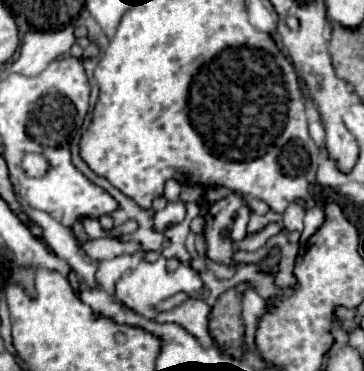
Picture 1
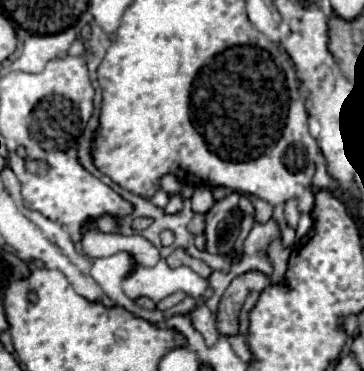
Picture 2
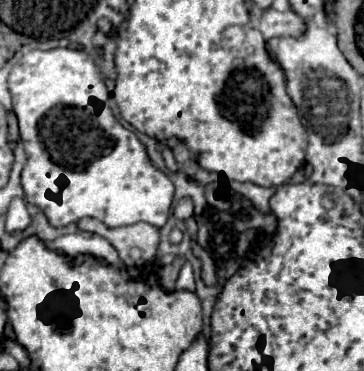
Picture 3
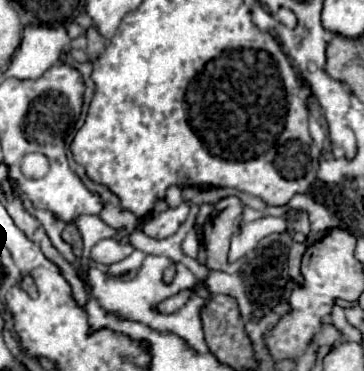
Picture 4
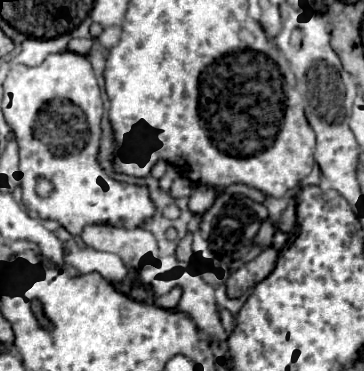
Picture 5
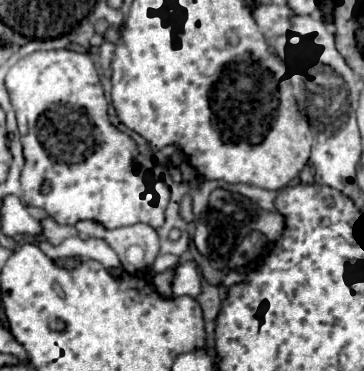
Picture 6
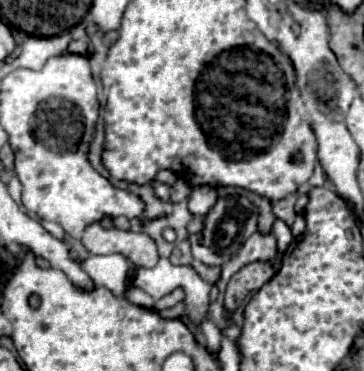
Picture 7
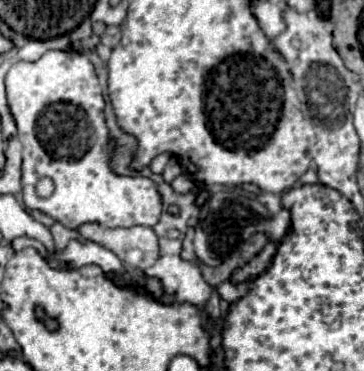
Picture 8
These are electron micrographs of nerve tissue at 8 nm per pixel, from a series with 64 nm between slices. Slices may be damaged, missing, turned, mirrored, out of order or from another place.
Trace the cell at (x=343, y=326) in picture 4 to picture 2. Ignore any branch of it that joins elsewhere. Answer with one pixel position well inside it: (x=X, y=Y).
(x=359, y=347)

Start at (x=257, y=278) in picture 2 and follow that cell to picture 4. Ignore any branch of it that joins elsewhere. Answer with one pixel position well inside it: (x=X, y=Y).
(x=225, y=330)

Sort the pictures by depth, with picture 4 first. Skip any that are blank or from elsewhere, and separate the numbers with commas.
4, 1, 2, 7, 5, 8, 6, 3

